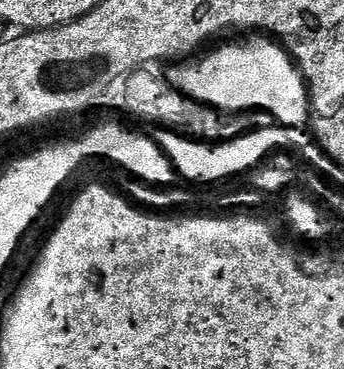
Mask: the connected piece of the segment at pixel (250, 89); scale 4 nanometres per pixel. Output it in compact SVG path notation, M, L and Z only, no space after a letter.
M246 28L233 29L229 32L231 39L224 47L216 51L207 49L198 57L180 59L174 64L175 78L181 94L205 99L213 105L221 105L232 117L239 117L242 111L268 111L276 115L276 120L283 121L286 115L295 115L309 99L305 90L305 80L286 46L280 42L279 35L269 29Z

